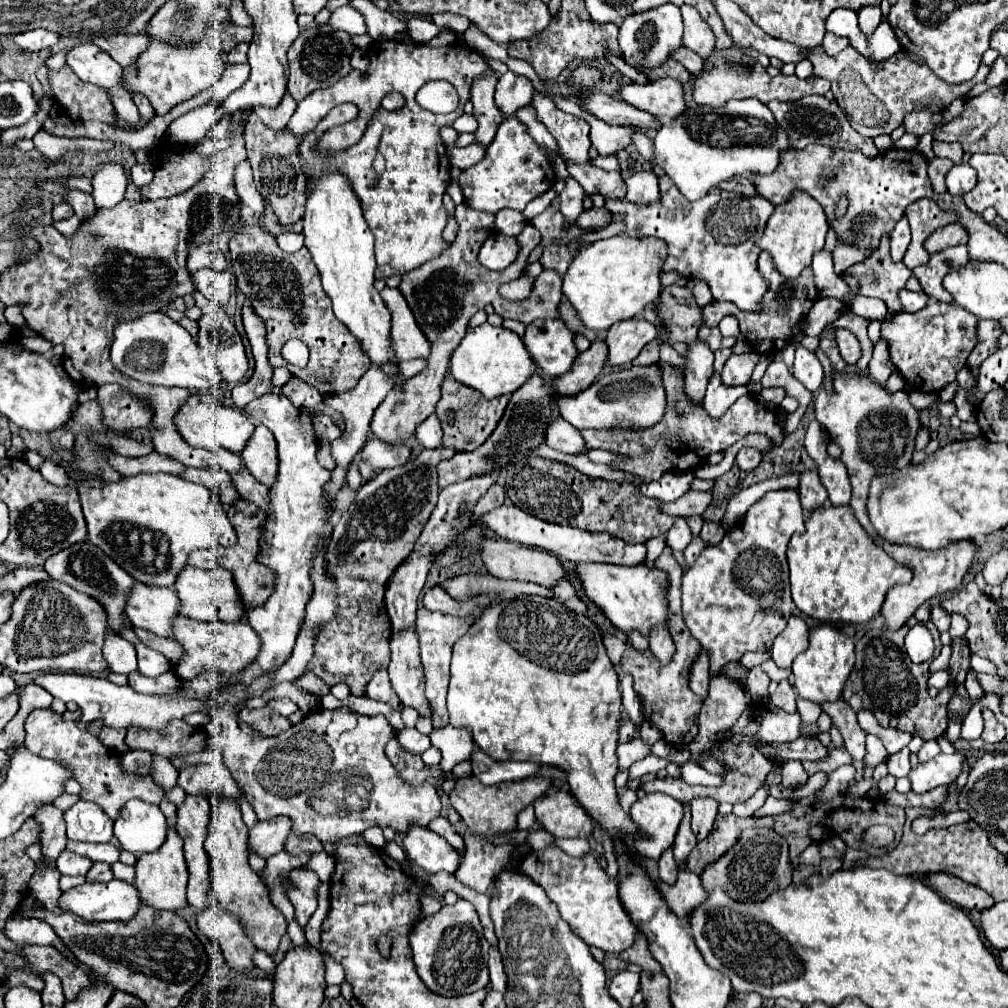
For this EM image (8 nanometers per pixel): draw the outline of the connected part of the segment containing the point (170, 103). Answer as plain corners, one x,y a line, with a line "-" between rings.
208,29
206,37
192,47
172,47
162,41
152,41
148,49
140,53
138,59
122,71
120,83
130,95
142,93
154,107
156,115
166,115
172,107
192,99
196,93
212,87
220,79
224,71
222,57
224,53
220,51
220,37
214,29

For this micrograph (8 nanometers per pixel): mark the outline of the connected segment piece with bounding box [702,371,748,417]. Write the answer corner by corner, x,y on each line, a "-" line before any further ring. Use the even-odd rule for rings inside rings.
714,371
714,375
710,377
706,395
704,395
704,409
712,415
712,417
720,417
722,413
726,413
726,409
742,395
746,395
748,389
746,387
726,387
720,379
720,375

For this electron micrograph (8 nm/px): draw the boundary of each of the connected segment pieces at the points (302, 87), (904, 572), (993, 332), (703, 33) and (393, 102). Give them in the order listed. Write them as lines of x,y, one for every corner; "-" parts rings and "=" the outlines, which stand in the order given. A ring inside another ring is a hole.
312,23
308,29
300,31
298,39
292,43
288,51
290,61
290,77
288,77
288,91
296,101
302,101
306,95
310,95
316,89
326,89
334,85
338,79
348,75
350,57
354,53
356,45
352,43
352,37
346,31
336,31
328,23
316,25
=
828,505
810,511
806,519
806,531
802,535
792,535
788,543
788,567
790,567
790,587
792,587
792,601
794,605
822,621
822,623
864,623
870,621
874,615
880,613
884,603
884,593
896,583
908,583
912,579
912,569
894,561
882,547
878,547
868,533
860,527
858,519
850,505
=
980,321
978,323
978,345
972,351
972,355
968,357
970,369
980,367
982,361
996,351
996,341
998,341
1000,333
1002,333
1002,329
996,321
=
684,5
684,7
680,7
680,13
682,13
684,24
683,45
694,53
698,53
700,57
708,57
710,49
716,44
712,29
706,25
706,21
700,17
700,13
694,7
=
388,93
384,99
382,99
382,107
388,109
388,111
396,111
400,107
404,107
404,97
400,93

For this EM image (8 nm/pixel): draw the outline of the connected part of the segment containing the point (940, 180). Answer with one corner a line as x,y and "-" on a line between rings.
934,157
932,161
928,161
928,177
930,177
930,183
932,183
932,189
936,193
944,193
946,191
946,183
944,183
944,177
946,173
950,171
954,163
950,159
940,159
940,157

